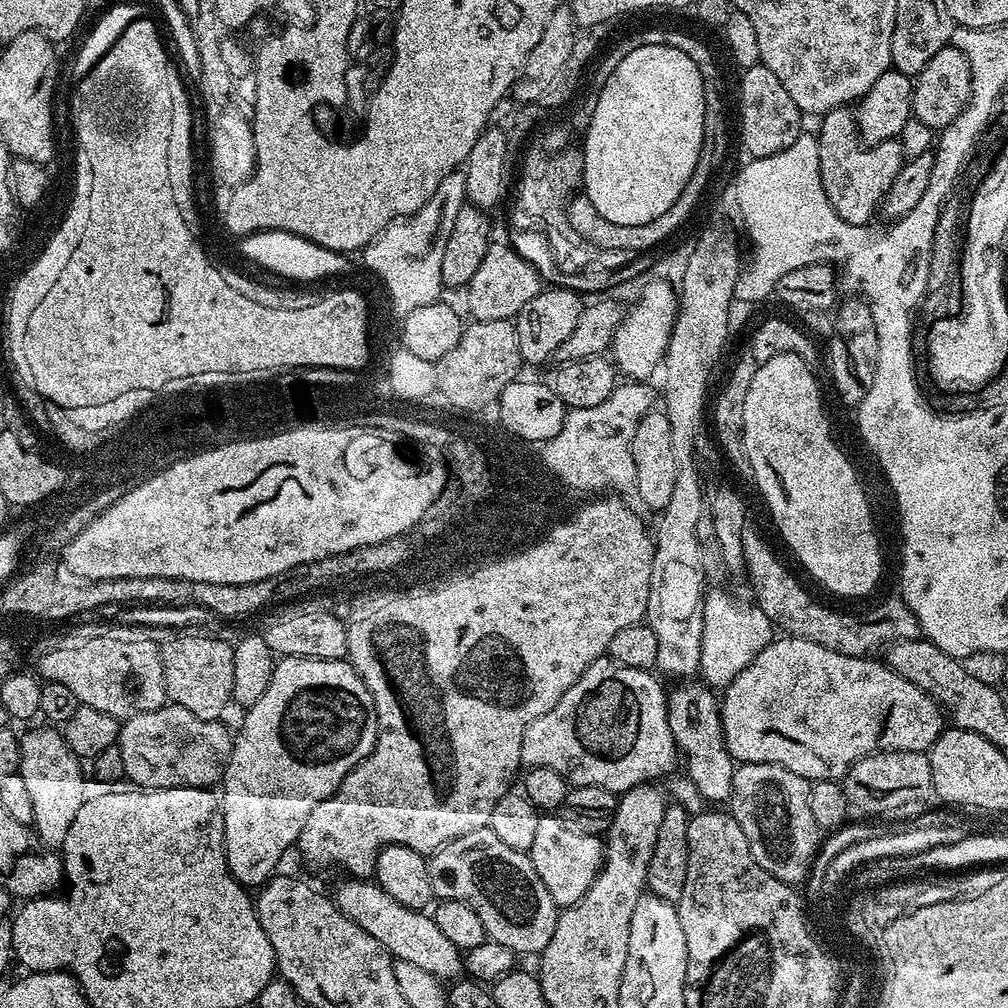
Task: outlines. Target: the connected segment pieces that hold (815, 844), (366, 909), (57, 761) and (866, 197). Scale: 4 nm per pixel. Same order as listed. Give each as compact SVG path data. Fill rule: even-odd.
M737 763L732 770L730 814L738 822L738 826L742 826L742 834L746 834L746 842L750 842L750 854L754 854L758 866L762 866L762 870L766 870L783 884L800 886L809 879L812 860L820 846L822 830L814 822L814 814L810 811L811 789L809 781L794 774L794 770L786 770L777 764Z
M344 878L334 891L334 899L346 918L362 926L370 938L378 938L378 942L382 942L382 946L396 960L414 962L414 966L426 970L426 974L434 974L442 982L461 979L465 971L461 949L456 948L454 942L442 934L442 930L438 930L427 911L402 906L390 898L384 888L368 878Z
M43 726L37 732L20 736L20 777L26 782L30 802L36 807L34 827L45 848L59 849L66 842L66 830L74 823L86 799L84 772L80 757L75 756L63 735L55 727Z
M848 106L824 113L819 124L820 181L826 190L826 198L830 202L830 206L834 206L836 213L848 224L853 226L864 224L872 215L877 215L880 203L884 201L886 190L890 190L890 184L894 182L894 178L898 178L898 170L904 165L906 159L903 146L899 139L865 146L856 130L853 109Z

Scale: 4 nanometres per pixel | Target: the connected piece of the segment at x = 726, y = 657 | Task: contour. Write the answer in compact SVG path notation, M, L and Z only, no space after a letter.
M712 586L705 591L704 594L704 625L702 626L702 658L700 659L699 675L702 677L703 683L713 690L723 690L728 687L730 682L734 682L734 678L738 678L738 674L742 674L742 670L746 670L746 666L750 666L750 662L754 662L754 658L758 655L766 645L774 638L774 625L770 618L766 618L766 614L761 608L739 604L736 600L731 600L724 593L725 589L720 586Z

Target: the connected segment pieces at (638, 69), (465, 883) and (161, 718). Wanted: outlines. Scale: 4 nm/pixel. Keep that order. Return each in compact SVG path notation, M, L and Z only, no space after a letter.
M638 46L638 50L630 50L626 58L622 58L614 74L607 78L604 85L598 88L595 93L596 105L594 114L590 118L588 131L583 133L582 151L584 154L584 175L582 177L582 192L590 202L594 204L598 214L609 222L617 223L621 226L642 226L643 223L654 222L660 215L664 214L674 202L678 202L679 195L682 194L694 174L694 166L700 157L703 140L703 116L706 114L706 102L704 101L704 79L698 70L698 66L682 50L674 50L673 46Z
M491 828L474 830L439 848L428 860L428 869L433 897L474 906L482 926L486 926L489 941L506 946L515 954L539 954L554 938L558 906L542 878L538 878L531 855L505 846Z
M171 702L164 707L152 710L150 714L130 716L120 726L118 747L122 754L122 766L125 777L133 780L140 790L150 788L207 788L219 785L224 779L224 768L232 753L233 733L223 728L220 720L203 720L190 710Z

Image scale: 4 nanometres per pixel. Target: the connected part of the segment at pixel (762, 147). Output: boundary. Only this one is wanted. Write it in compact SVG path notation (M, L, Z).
M761 63L743 69L740 80L740 140L749 157L769 156L786 150L802 131L802 113L786 94L782 82Z

